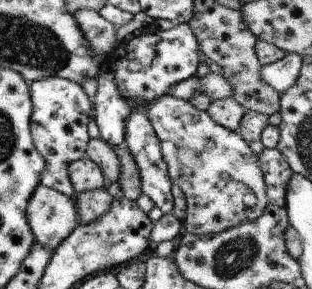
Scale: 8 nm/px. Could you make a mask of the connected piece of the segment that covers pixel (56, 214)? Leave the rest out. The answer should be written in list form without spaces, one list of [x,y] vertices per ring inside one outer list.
[[[41,184],[30,197],[27,219],[35,242],[50,253],[54,253],[80,225],[78,209],[72,197]]]

